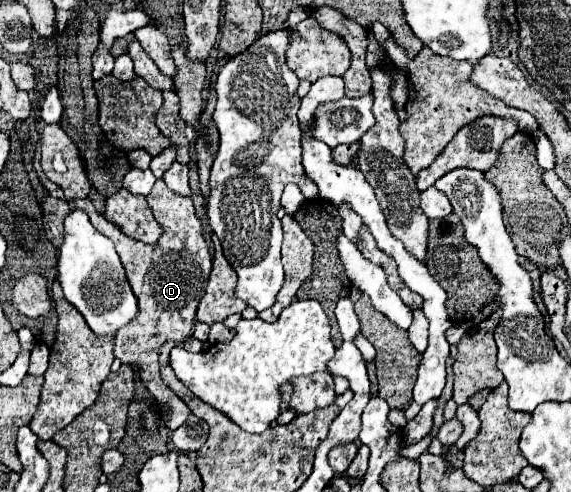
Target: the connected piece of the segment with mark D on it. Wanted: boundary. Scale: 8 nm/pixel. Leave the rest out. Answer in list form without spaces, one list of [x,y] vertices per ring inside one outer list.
[[[157,180],[151,194],[147,196],[147,202],[159,220],[159,224],[165,228],[163,238],[155,244],[143,244],[137,240],[127,238],[121,234],[119,228],[115,228],[111,222],[107,222],[93,206],[89,198],[73,200],[73,206],[79,210],[85,210],[89,214],[91,224],[105,236],[109,236],[117,248],[117,254],[125,266],[127,280],[133,288],[133,294],[139,300],[139,314],[135,322],[129,322],[115,334],[115,358],[119,358],[123,364],[139,364],[141,366],[141,378],[145,380],[147,390],[155,398],[157,406],[161,408],[165,424],[175,430],[187,422],[191,410],[179,398],[161,378],[161,364],[159,364],[159,350],[165,342],[183,344],[193,334],[195,326],[195,314],[197,306],[205,294],[205,284],[211,274],[211,254],[203,238],[201,220],[195,214],[193,200],[189,196],[179,196],[167,188],[163,180]]]

